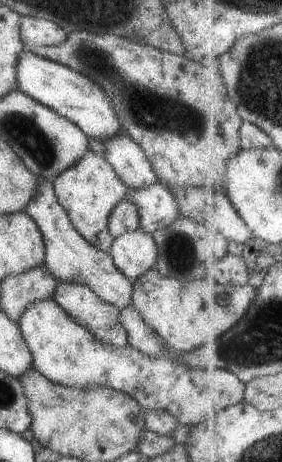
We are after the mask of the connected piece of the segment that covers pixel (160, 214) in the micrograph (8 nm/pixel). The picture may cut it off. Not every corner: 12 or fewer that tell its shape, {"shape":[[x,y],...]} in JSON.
{"shape":[[159,181],[127,189],[146,234],[180,215],[172,193]]}

